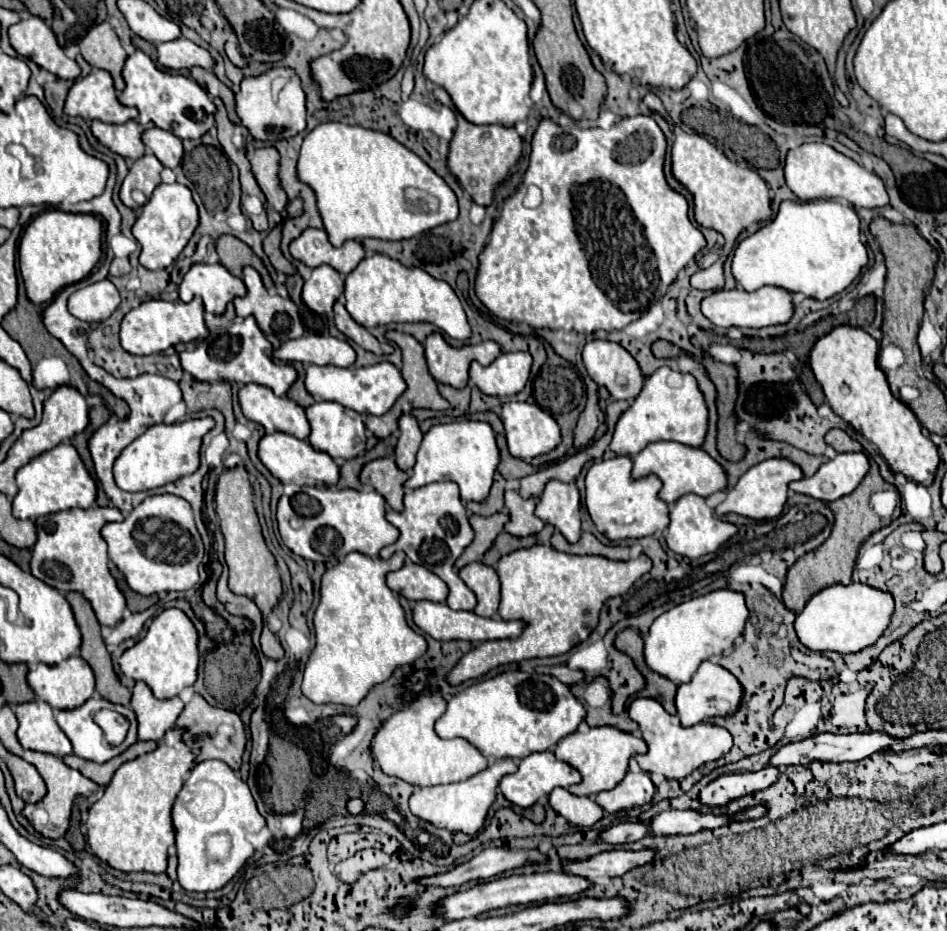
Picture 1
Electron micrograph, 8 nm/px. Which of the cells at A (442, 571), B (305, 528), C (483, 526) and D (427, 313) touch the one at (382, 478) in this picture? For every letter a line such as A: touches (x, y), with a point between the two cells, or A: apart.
A: touches (402, 504)
B: touches (381, 495)
C: apart
D: apart

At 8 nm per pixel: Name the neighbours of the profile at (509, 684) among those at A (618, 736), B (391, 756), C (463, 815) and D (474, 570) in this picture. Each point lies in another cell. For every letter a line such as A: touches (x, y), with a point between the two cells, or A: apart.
A: touches (565, 735)
B: touches (456, 736)
C: touches (505, 757)
D: apart

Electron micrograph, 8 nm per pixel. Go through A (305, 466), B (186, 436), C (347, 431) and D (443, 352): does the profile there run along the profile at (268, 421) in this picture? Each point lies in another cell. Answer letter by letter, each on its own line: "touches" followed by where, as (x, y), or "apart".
A: touches (286, 433)
B: apart
C: touches (309, 423)
D: apart

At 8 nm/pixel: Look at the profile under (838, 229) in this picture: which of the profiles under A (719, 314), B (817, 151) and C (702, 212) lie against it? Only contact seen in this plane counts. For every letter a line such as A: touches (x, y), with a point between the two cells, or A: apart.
A: touches (767, 285)
B: touches (830, 199)
C: touches (766, 222)

